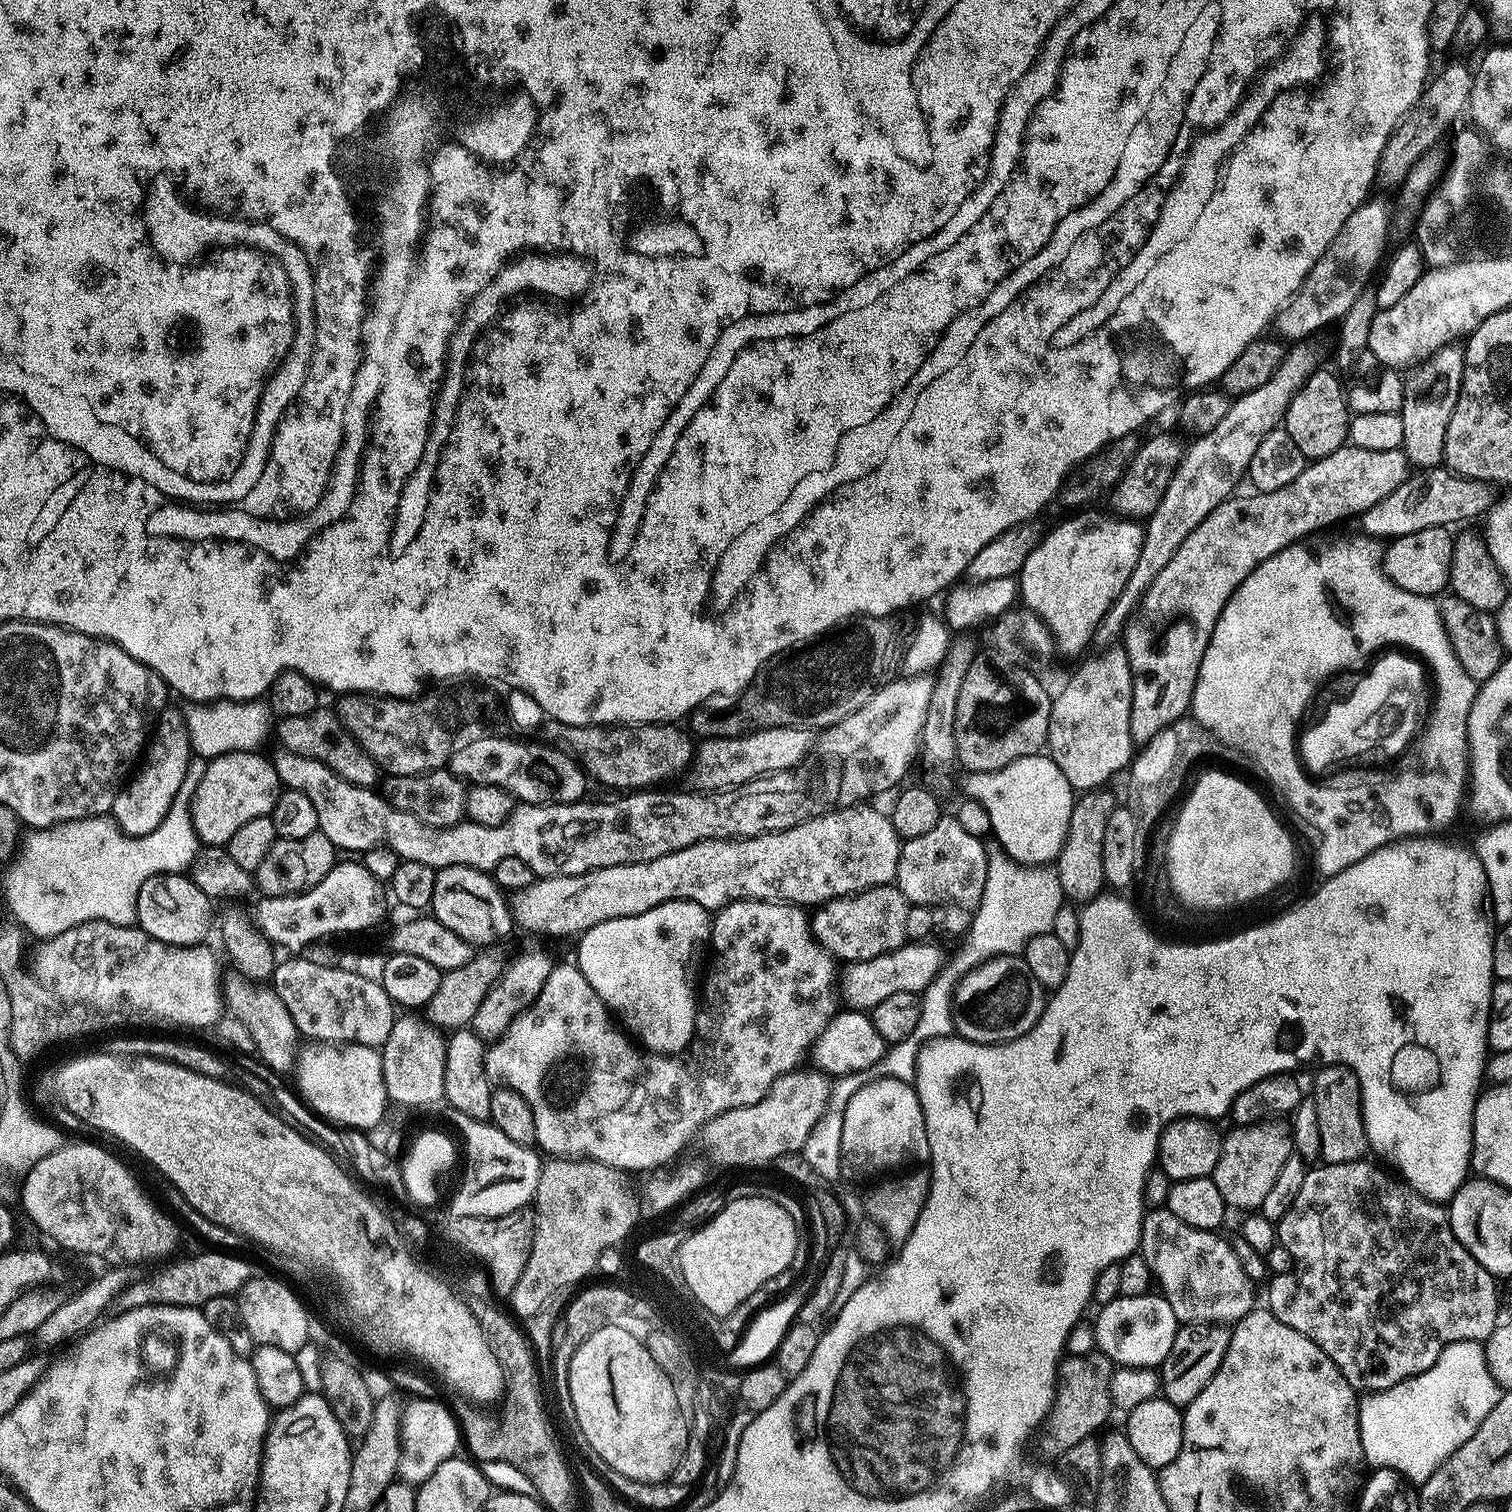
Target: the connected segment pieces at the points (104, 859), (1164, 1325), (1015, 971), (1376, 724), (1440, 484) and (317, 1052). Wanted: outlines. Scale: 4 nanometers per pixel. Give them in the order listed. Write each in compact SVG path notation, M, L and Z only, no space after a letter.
M192 784L178 793L180 800L174 800L158 830L145 836L128 836L108 814L66 820L48 828L29 831L29 836L25 835L19 841L18 851L11 857L8 873L4 876L4 896L8 899L9 910L21 924L19 927L25 933L33 932L36 938L47 938L91 920L135 925L138 890L142 890L142 882L151 876L183 873L198 851L196 831L192 825Z
M1119 1295L1097 1312L1100 1313L1097 1314L1096 1320L1094 1319L1096 1348L1117 1365L1155 1369L1163 1364L1166 1354L1170 1354L1178 1321L1172 1304L1164 1299L1163 1295Z
M1023 955L992 956L957 981L952 990L952 1026L966 1040L1001 1044L1031 1030L1045 1003L1046 989L1030 974Z
M1384 640L1372 647L1372 650L1375 655L1367 665L1368 673L1357 671L1353 680L1335 681L1341 696L1332 696L1333 681L1328 676L1320 676L1320 680L1316 680L1314 685L1314 692L1304 701L1300 719L1303 728L1298 736L1298 755L1304 771L1313 778L1323 777L1320 776L1323 772L1328 772L1331 768L1344 768L1347 764L1376 766L1381 762L1391 761L1399 757L1412 743L1413 736L1421 727L1430 690L1436 687L1436 679L1430 674L1432 660L1428 660L1428 656L1420 652L1420 648L1412 648L1412 644L1404 644L1397 640Z
M1437 466L1431 471L1420 470L1409 475L1402 486L1382 498L1382 502L1370 506L1370 510L1363 513L1362 521L1364 520L1373 535L1382 538L1405 536L1427 528L1453 526L1459 520L1472 520L1480 515L1483 517L1494 503L1492 490L1494 488L1491 483L1468 480L1465 476L1449 472L1444 466Z
M308 1042L301 1047L294 1059L296 1084L303 1103L316 1113L317 1117L341 1126L348 1130L369 1130L384 1116L384 1107L390 1104L388 1091L384 1085L382 1074L382 1058L375 1048L367 1048L361 1044L345 1044L343 1042Z

